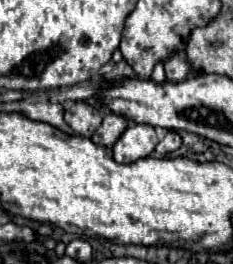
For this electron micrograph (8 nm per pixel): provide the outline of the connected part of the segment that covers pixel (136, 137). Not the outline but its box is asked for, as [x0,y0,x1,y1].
[112,125,158,163]

